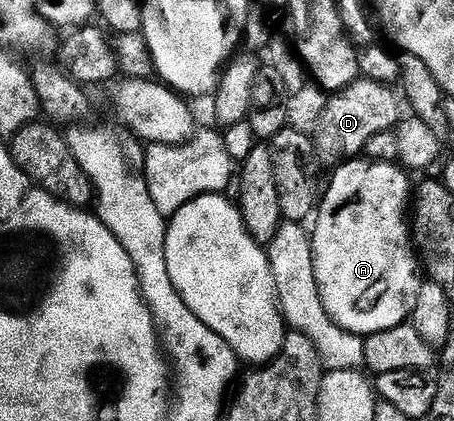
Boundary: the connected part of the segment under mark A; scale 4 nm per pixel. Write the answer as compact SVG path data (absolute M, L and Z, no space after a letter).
M362 156L341 163L335 170L338 171L331 176L330 187L327 190L325 187L324 193L320 198L320 205L316 211L316 217L312 222L314 274L316 284L319 286L320 300L323 301L323 311L331 317L331 320L340 329L361 336L384 332L388 328L401 326L413 315L414 309L416 308L416 296L420 296L420 288L424 281L423 275L420 273L420 259L412 241L412 226L408 221L408 207L412 202L411 175L398 164L392 162L371 162Z

